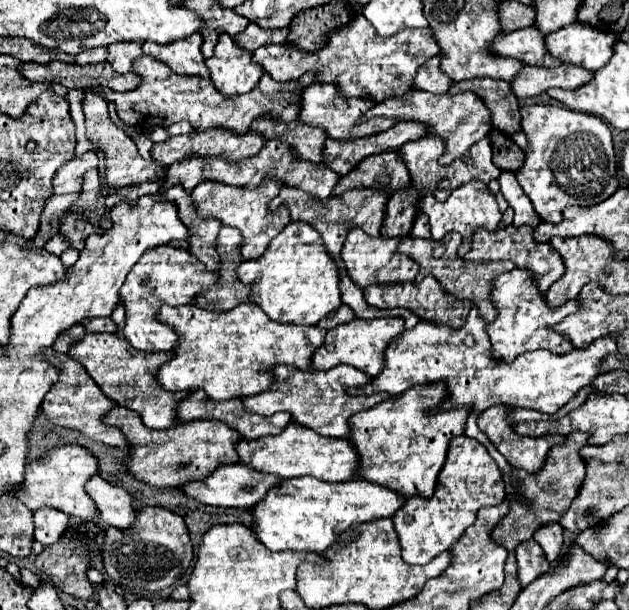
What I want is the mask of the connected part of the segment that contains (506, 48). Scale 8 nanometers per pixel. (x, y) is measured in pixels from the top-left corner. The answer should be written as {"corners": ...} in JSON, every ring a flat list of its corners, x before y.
{"corners":[[523,28,509,34,499,34,493,40,493,54,501,54,501,58,517,58,527,66,545,66,553,68,561,62,553,58,545,48,545,36,535,28]]}

